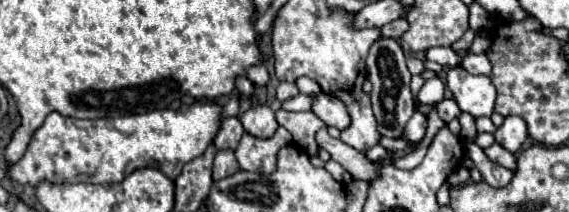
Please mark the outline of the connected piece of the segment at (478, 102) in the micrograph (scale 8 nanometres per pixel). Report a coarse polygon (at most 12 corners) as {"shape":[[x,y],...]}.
{"shape":[[463,67],[447,73],[447,87],[461,111],[493,113],[495,87],[489,75]]}

